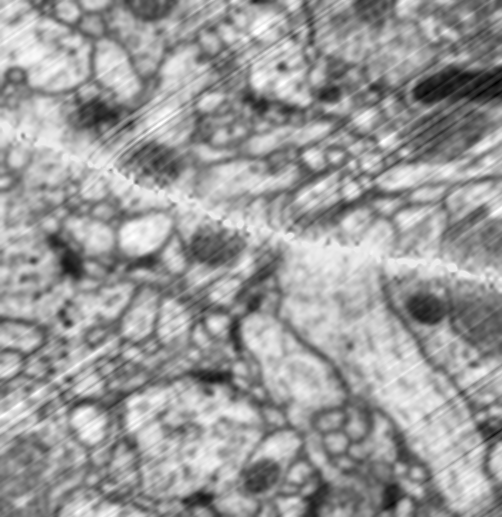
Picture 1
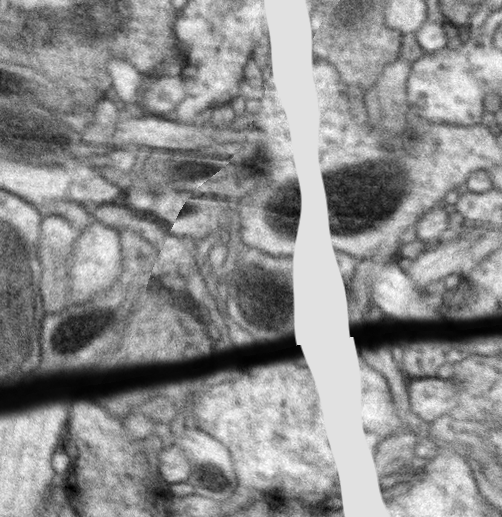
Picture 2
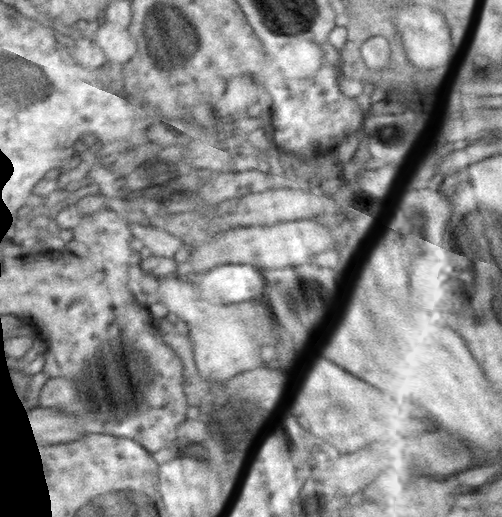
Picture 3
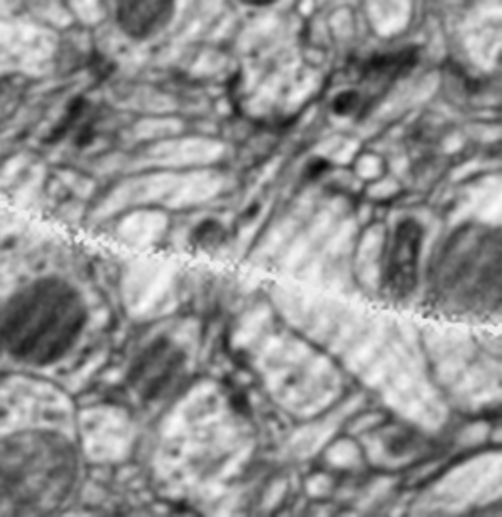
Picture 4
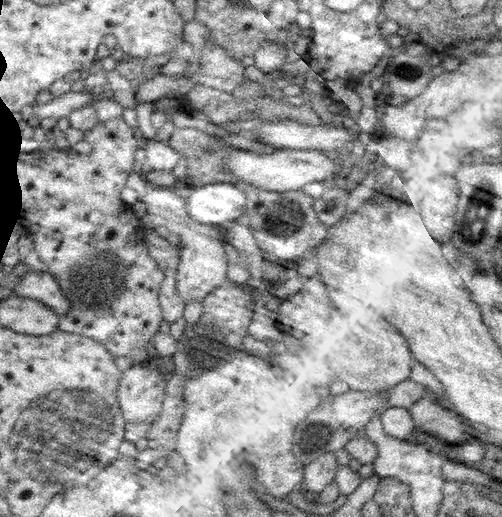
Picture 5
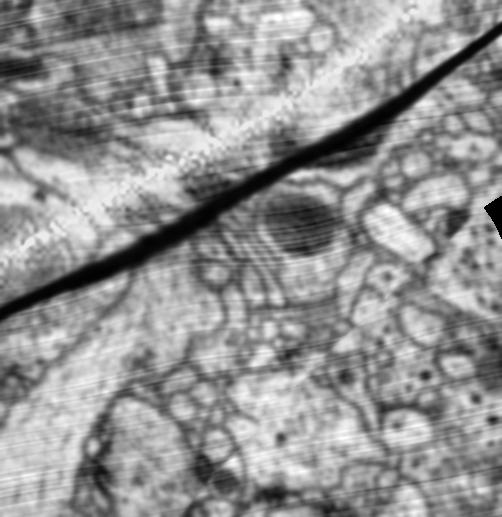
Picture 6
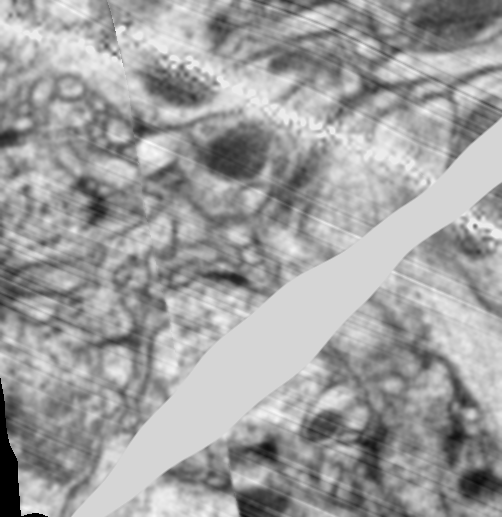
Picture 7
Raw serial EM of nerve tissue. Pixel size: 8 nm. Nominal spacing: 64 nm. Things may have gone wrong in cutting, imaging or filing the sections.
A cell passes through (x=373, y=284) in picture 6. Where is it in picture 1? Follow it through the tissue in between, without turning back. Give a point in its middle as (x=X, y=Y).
(x=16, y=270)

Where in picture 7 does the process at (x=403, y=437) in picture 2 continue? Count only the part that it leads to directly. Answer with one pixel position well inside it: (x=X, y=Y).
(x=153, y=404)

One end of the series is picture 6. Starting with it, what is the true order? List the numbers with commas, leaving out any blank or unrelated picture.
6, 2, 7, 1, 5, 3, 4

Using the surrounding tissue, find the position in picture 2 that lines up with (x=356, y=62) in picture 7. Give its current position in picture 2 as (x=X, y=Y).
(x=130, y=178)

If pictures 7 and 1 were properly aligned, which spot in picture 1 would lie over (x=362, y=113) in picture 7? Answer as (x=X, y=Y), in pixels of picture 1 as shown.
(x=356, y=217)

